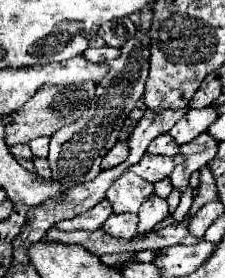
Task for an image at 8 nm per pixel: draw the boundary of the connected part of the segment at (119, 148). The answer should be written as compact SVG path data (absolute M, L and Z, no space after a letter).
M118 140L118 142L114 144L114 148L102 158L102 168L104 168L104 170L106 170L106 168L114 168L114 166L118 166L120 162L124 162L126 156L128 156L128 140Z

